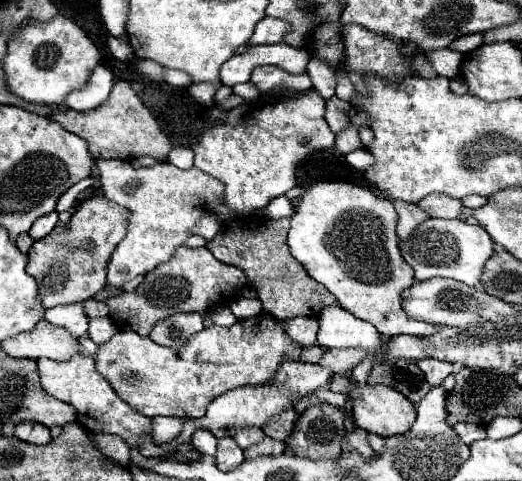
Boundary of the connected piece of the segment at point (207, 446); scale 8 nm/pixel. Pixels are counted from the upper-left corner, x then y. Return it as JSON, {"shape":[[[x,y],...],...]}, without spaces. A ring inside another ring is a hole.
{"shape":[[[199,430],[197,434],[193,434],[191,443],[201,454],[215,456],[217,438],[213,434],[209,434],[209,430]]]}

